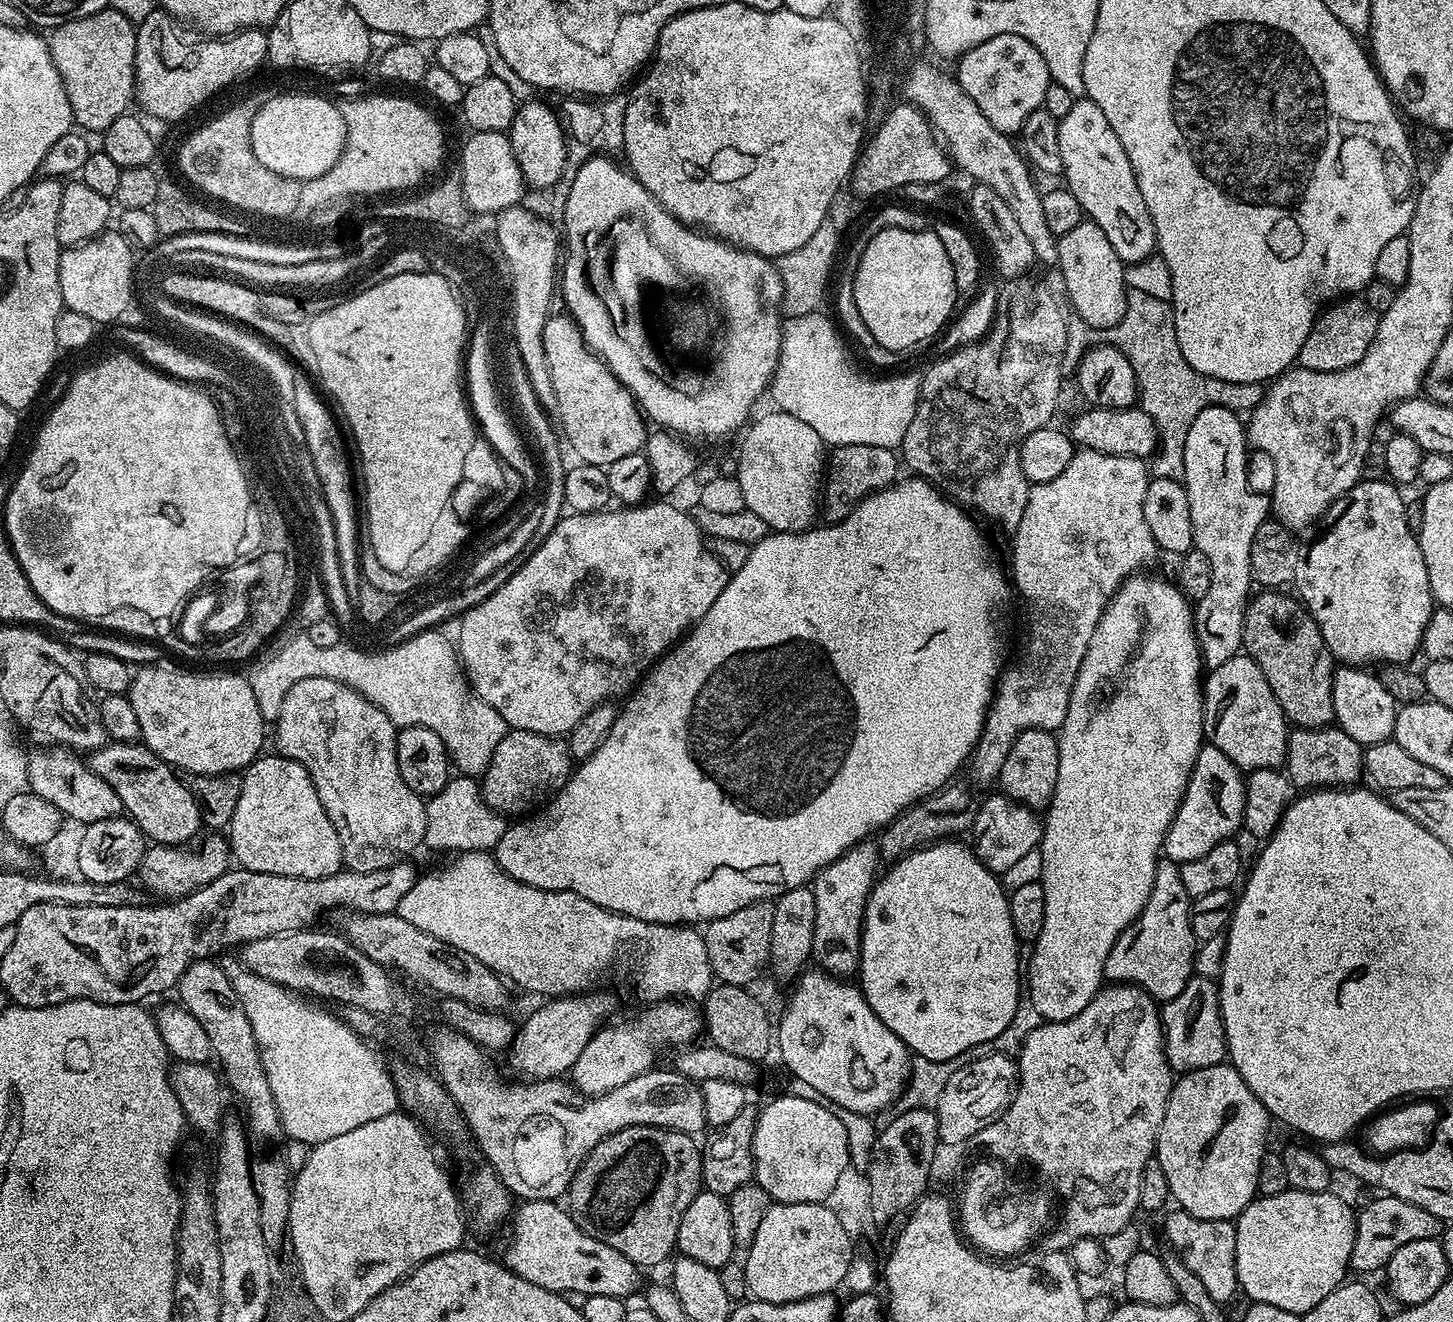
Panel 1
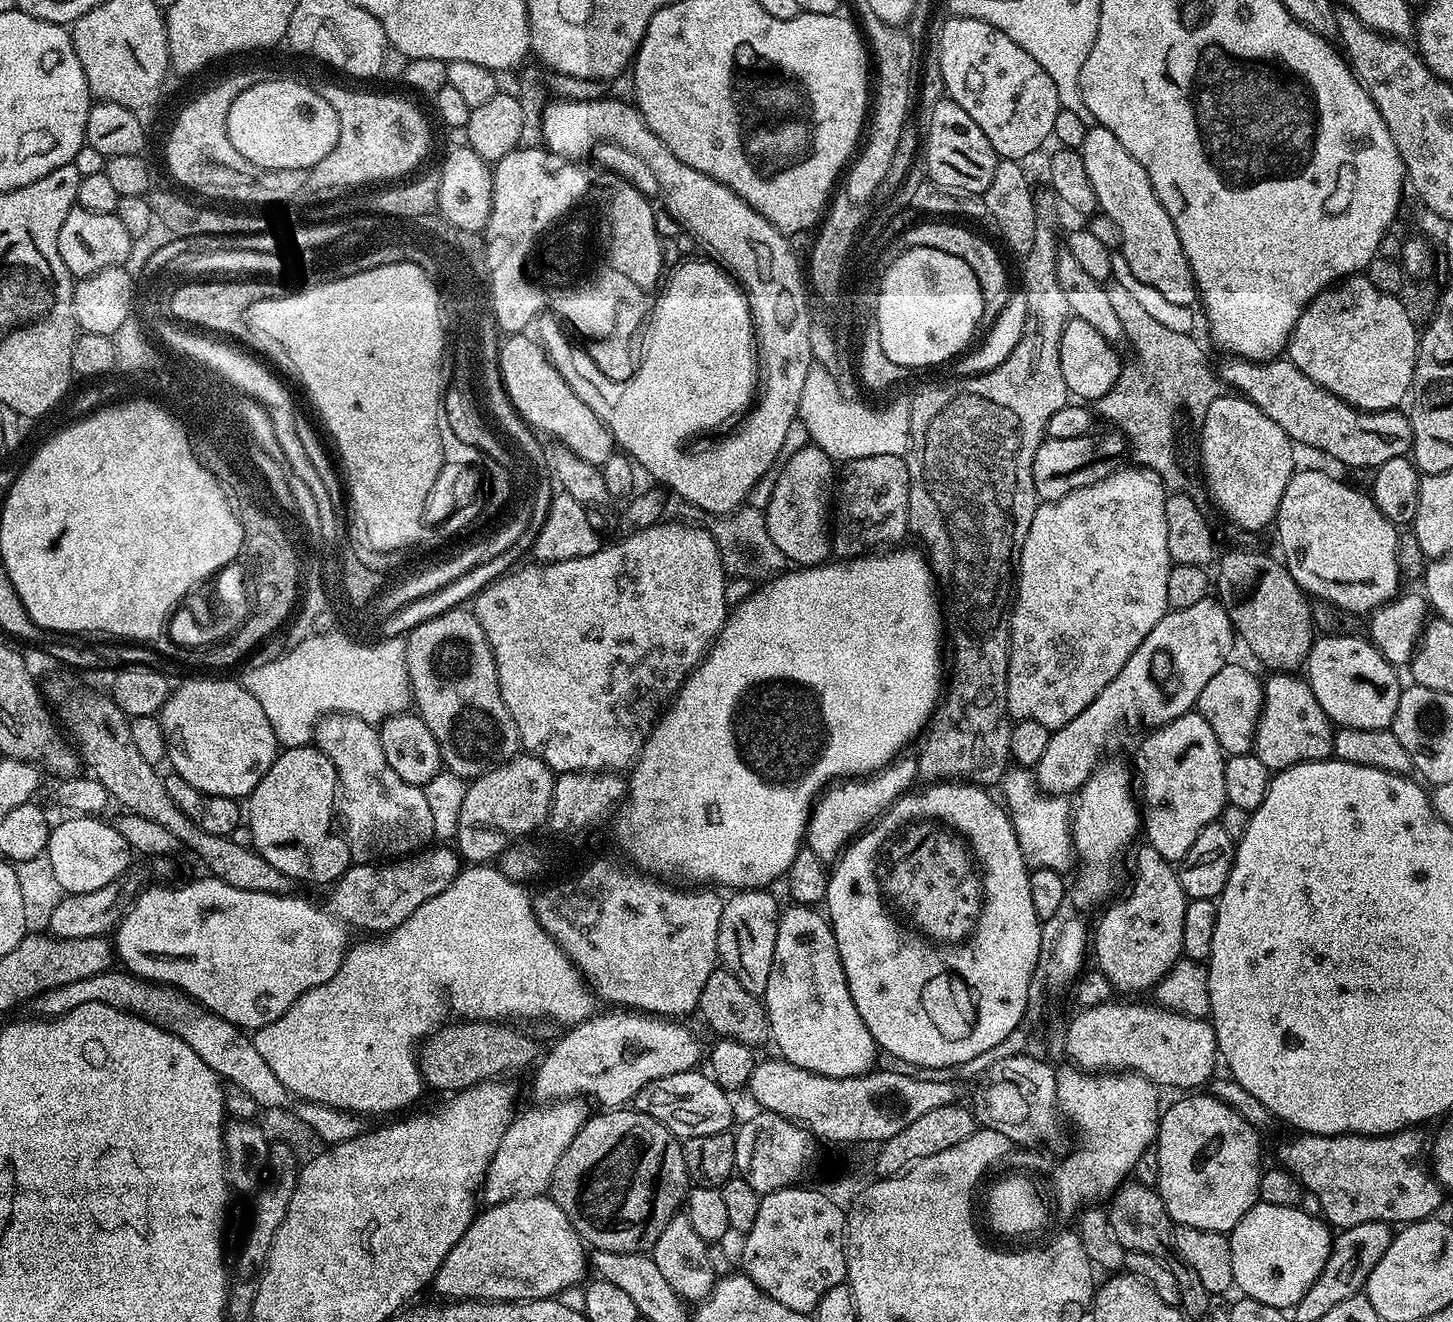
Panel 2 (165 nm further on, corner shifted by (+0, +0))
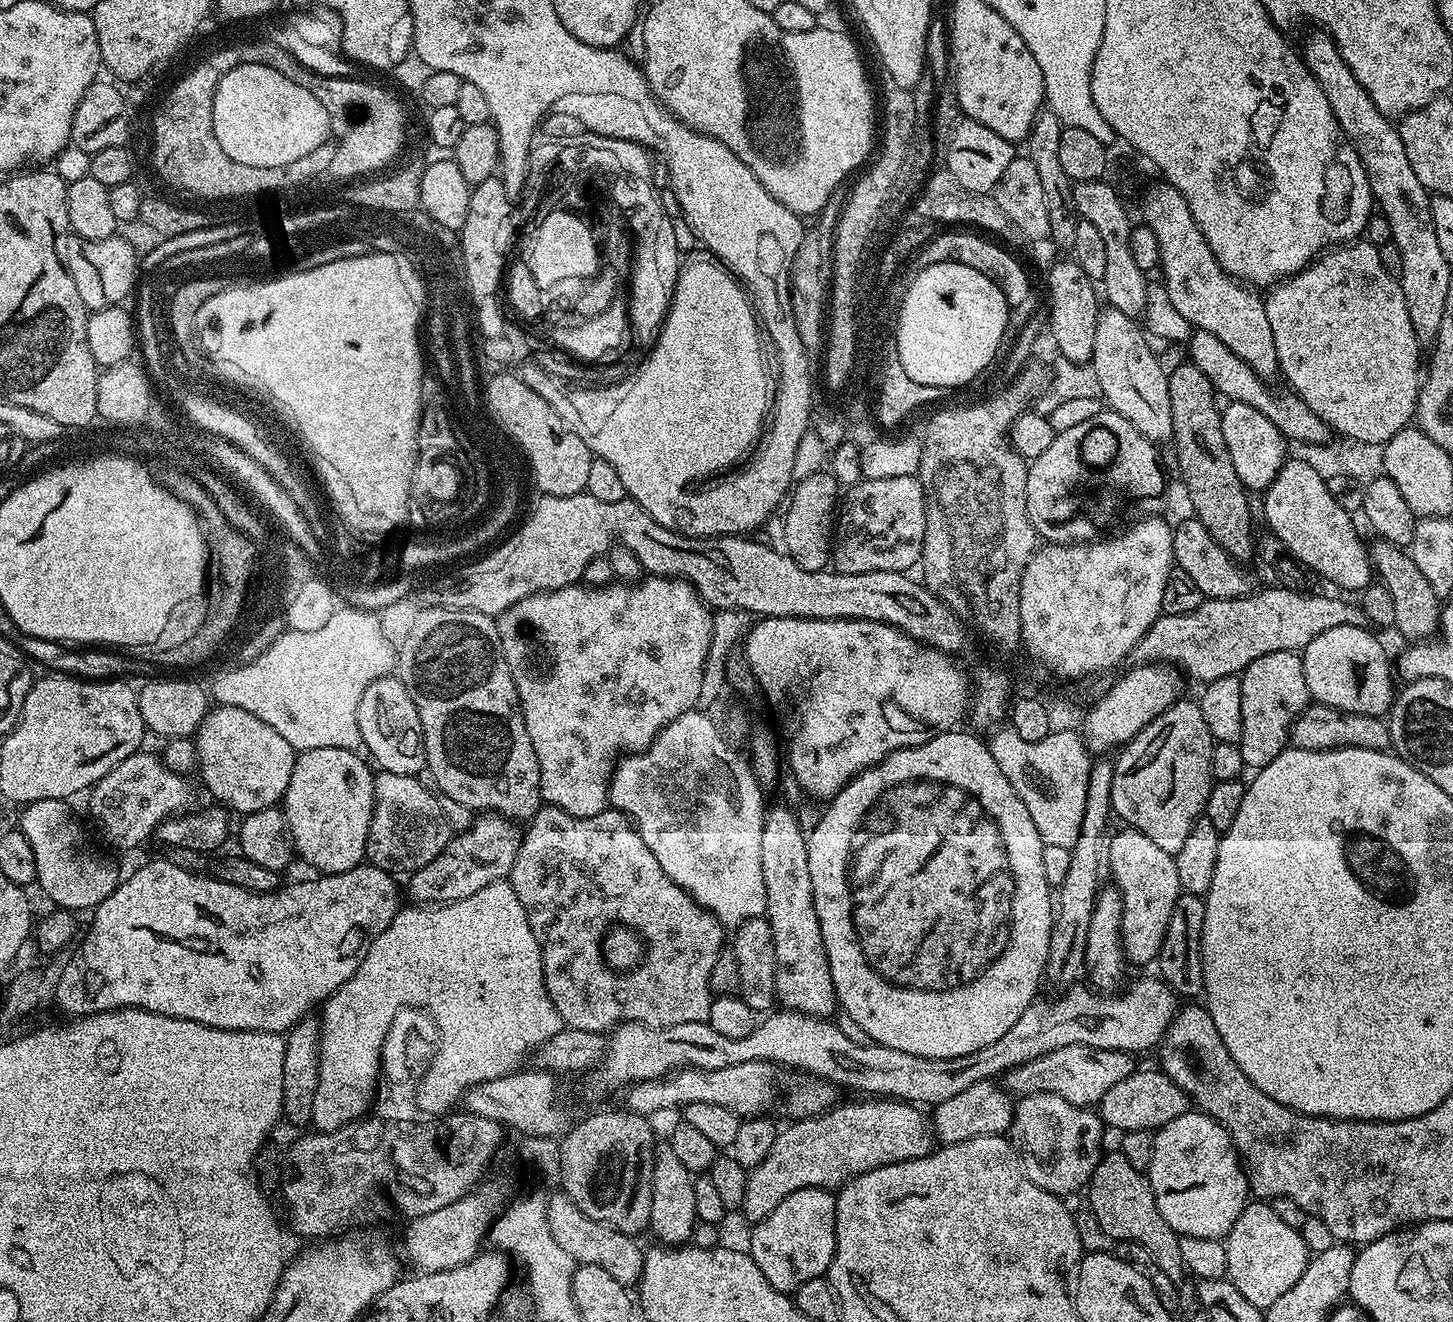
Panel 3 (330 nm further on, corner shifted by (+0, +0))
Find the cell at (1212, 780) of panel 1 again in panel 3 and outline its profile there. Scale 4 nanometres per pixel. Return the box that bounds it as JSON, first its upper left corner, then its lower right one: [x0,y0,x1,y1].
[1113,698,1214,854]

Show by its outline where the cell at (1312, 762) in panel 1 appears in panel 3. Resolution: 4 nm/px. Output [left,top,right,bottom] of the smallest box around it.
[1239,652,1310,770]

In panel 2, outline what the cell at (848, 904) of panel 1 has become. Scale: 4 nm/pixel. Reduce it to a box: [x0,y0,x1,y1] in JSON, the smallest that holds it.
[806,755,917,866]

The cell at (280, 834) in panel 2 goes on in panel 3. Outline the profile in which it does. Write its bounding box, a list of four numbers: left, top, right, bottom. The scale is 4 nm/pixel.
[282,748,376,876]

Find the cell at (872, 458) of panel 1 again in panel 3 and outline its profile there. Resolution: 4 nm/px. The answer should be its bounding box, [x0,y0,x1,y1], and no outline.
[830,476,926,574]

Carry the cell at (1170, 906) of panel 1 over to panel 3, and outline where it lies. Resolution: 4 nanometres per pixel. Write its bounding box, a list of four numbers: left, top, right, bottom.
[1106,826,1182,965]

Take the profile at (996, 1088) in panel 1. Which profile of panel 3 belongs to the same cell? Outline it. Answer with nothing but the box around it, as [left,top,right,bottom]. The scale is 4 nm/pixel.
[1007,1092,1105,1198]

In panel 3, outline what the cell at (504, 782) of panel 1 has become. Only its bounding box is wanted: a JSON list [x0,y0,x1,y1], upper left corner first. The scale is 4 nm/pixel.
[406,812,522,906]

